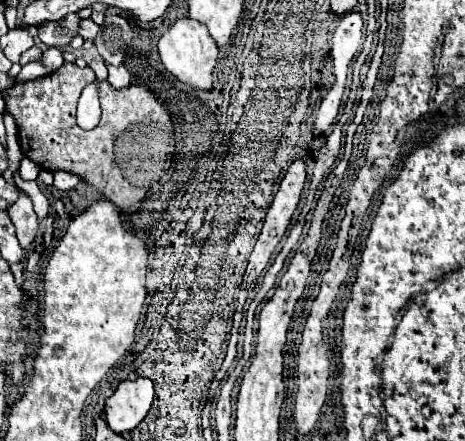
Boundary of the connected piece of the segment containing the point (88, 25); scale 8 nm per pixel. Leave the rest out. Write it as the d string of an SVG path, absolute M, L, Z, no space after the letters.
M91 18L81 19L78 35L80 35L84 40L94 41L97 33L99 33L99 27L97 27L97 24L95 24Z

